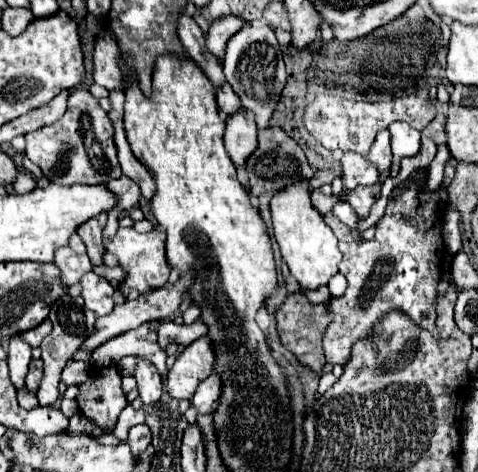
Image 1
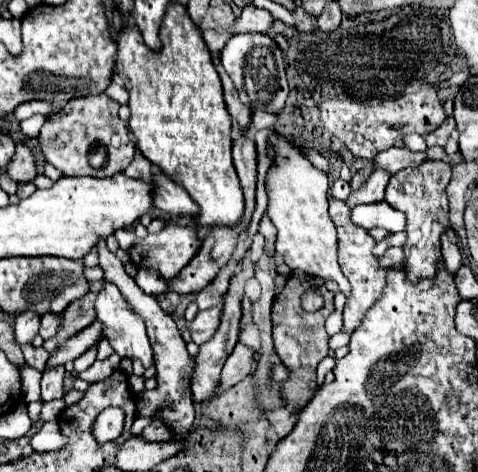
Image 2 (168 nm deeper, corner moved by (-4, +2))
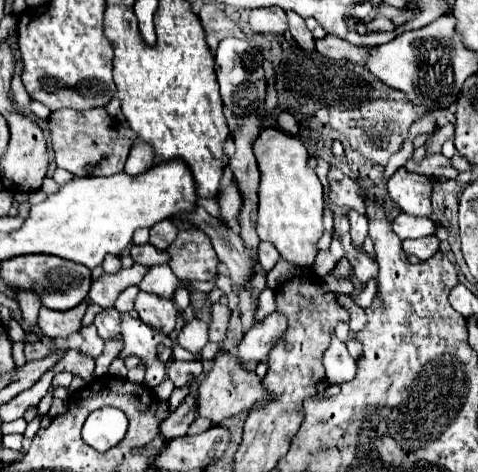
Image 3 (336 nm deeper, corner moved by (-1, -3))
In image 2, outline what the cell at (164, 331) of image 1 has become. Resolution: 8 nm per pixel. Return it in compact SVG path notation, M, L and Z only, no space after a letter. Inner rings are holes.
M209 308L209 310L203 310L195 316L195 320L189 324L189 330L193 334L193 342L195 344L205 344L213 338L215 330L219 328L219 322L221 322L221 308Z

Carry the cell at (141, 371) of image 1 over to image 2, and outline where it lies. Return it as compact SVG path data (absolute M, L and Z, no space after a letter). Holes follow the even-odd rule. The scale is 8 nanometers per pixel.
M103 280L105 288L99 292L97 302L95 302L95 310L97 310L97 320L103 324L103 336L109 340L109 344L113 346L113 350L119 356L129 356L129 358L139 358L143 362L145 368L151 366L153 362L153 350L151 350L151 342L147 338L145 332L145 324L141 322L141 316L137 316L133 312L133 308L129 306L129 302L121 296L121 292L117 290L117 286L109 284L107 280Z

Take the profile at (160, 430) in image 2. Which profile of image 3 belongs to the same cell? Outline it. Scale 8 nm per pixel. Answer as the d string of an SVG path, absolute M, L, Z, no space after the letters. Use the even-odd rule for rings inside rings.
M186 395L186 399L178 405L176 411L172 411L162 423L160 423L160 435L164 439L178 439L184 437L188 431L188 425L196 417L196 397Z

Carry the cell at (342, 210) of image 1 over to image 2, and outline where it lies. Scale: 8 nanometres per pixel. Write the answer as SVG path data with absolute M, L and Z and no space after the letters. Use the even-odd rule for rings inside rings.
M387 202L359 204L351 210L351 218L357 226L363 226L365 230L379 226L379 228L385 228L387 232L401 232L407 226L405 214L399 210L393 210Z

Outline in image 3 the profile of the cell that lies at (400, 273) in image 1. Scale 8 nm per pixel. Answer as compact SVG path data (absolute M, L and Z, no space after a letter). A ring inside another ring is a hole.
M400 167L388 179L388 195L402 213L414 217L432 217L432 187L436 179L408 173Z

